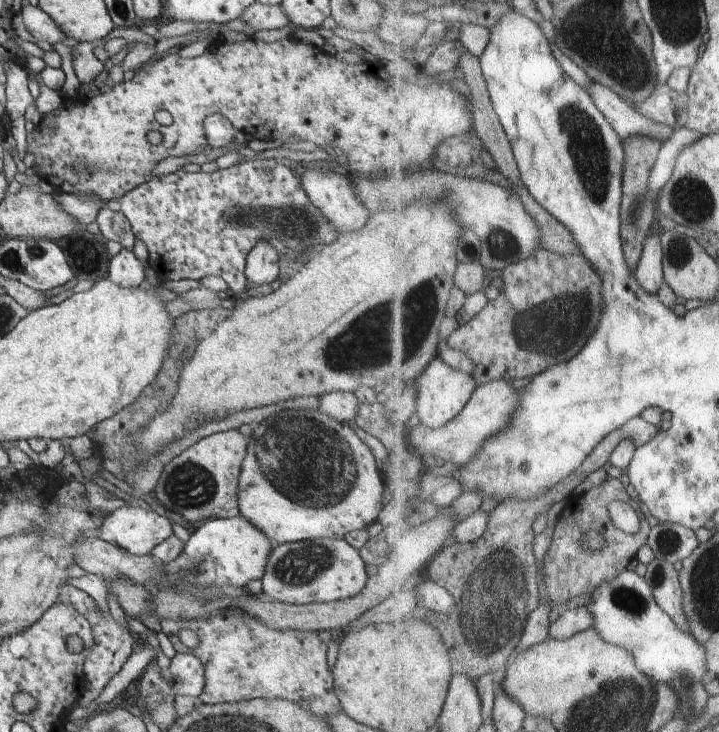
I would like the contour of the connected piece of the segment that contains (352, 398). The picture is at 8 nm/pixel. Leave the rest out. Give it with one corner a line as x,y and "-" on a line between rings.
328,392
319,397
320,412
328,414
337,421
345,424
354,424
358,415
360,402
352,392

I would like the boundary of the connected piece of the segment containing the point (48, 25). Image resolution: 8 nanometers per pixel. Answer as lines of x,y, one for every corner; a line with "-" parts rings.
27,4
21,9
23,24
36,40
52,44
62,42
67,36
56,26
56,22
39,6

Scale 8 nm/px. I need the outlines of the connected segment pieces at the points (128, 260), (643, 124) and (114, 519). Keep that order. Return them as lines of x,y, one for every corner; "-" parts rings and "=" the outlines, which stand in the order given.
123,248
110,260
108,279
116,286
134,288
140,286
146,278
147,263
140,262
132,250
=
594,82
588,90
590,94
594,95
594,100
604,111
604,114
608,116
610,122
613,122
613,125
622,134
624,140
632,138
632,136
638,136
638,134
640,136
648,134
648,136
656,136
656,138
666,142
676,132
672,126
648,118
620,93
605,84
=
133,506
120,507
107,514
102,526
98,528
98,537
102,540
115,544
136,556
151,554
152,549
166,540
172,533
172,524
166,516
162,516
162,514
153,510

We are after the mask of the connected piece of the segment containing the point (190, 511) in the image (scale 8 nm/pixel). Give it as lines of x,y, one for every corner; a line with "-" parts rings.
238,429
198,440
163,468
153,492
154,497
168,511
178,512
192,524
200,520
240,515
237,484
242,462
251,446

